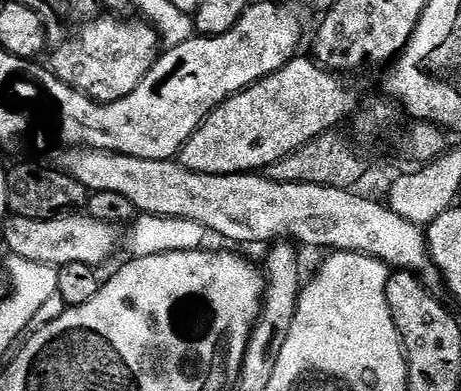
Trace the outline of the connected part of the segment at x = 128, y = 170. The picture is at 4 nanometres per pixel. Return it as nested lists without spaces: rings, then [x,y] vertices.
[[[74,149],[69,154],[70,160],[64,164],[64,170],[67,175],[83,183],[87,192],[120,193],[120,197],[128,197],[128,201],[132,201],[135,212],[143,215],[167,215],[191,219],[205,227],[207,232],[214,234],[215,231],[216,234],[223,235],[234,243],[269,244],[271,241],[289,237],[303,248],[334,247],[330,249],[338,253],[368,255],[372,259],[381,259],[391,269],[413,271],[431,293],[443,290],[442,275],[430,261],[425,230],[419,224],[400,217],[400,213],[393,211],[385,202],[377,203],[374,199],[354,195],[356,193],[353,190],[325,187],[322,184],[277,183],[266,179],[262,173],[202,175],[199,171],[189,171],[178,161],[128,157],[115,151]]]

